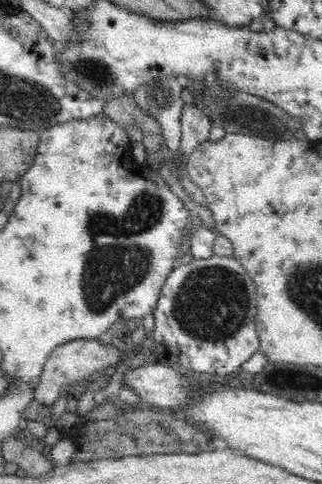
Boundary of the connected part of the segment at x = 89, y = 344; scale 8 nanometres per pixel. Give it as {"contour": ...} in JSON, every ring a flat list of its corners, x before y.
{"contour":[[76,339,64,342,59,345,47,357,41,373,40,381,35,389,34,399,38,400,41,404,52,406,53,403,61,396,66,385,80,381,80,379,88,378,94,371,108,371,114,368,114,365,124,361,124,352,120,352,114,346,107,344,100,344,97,339]]}

